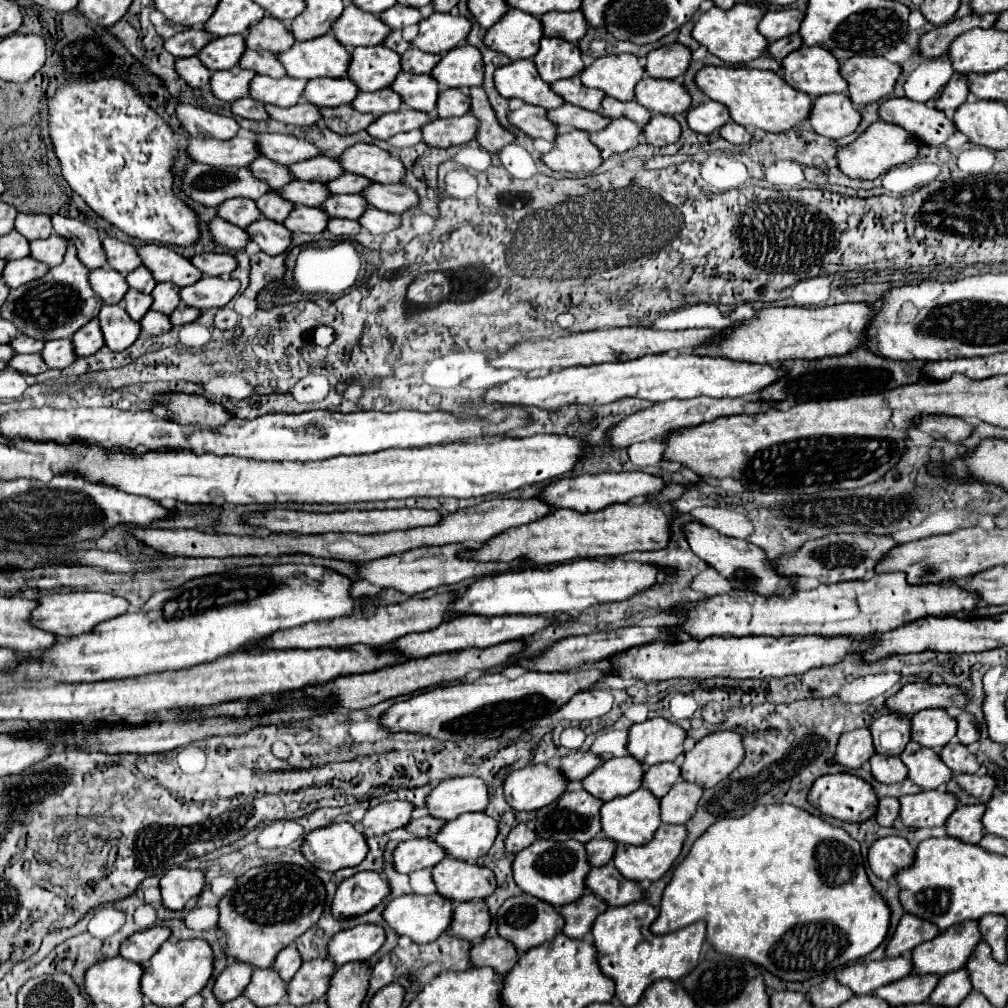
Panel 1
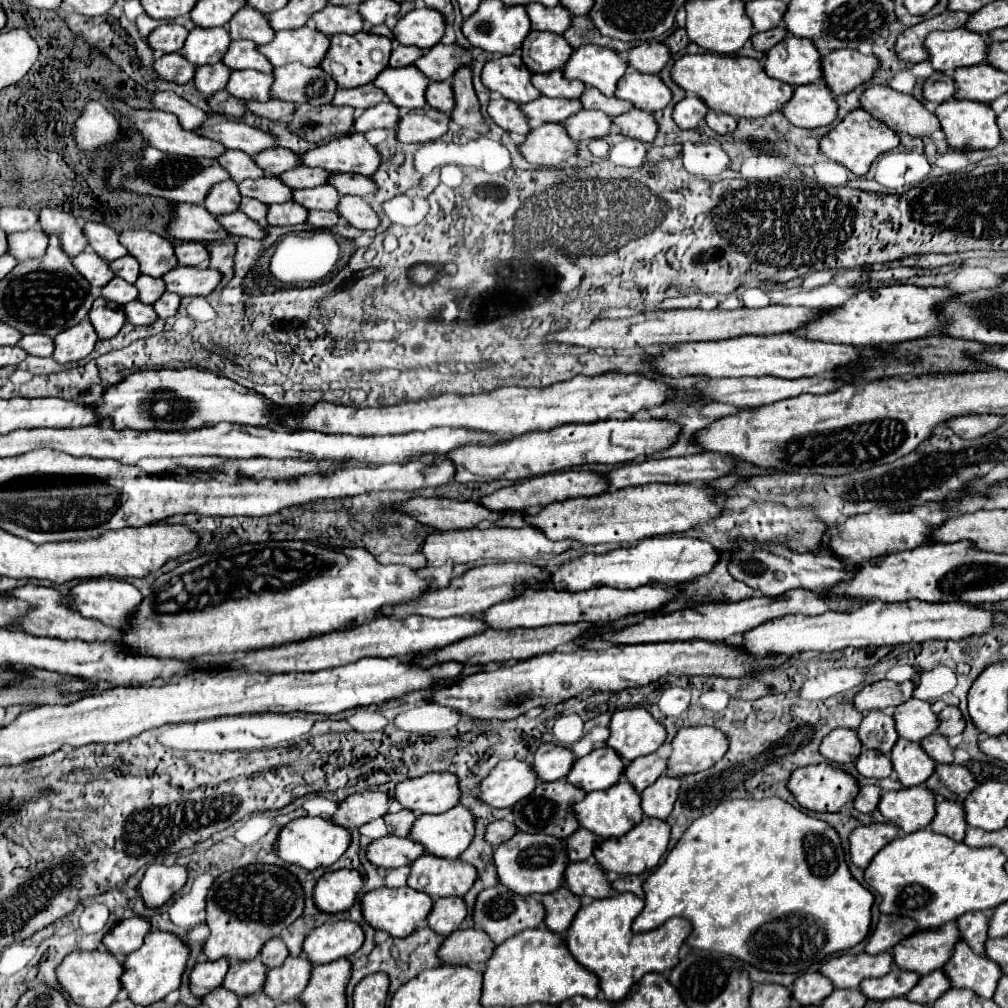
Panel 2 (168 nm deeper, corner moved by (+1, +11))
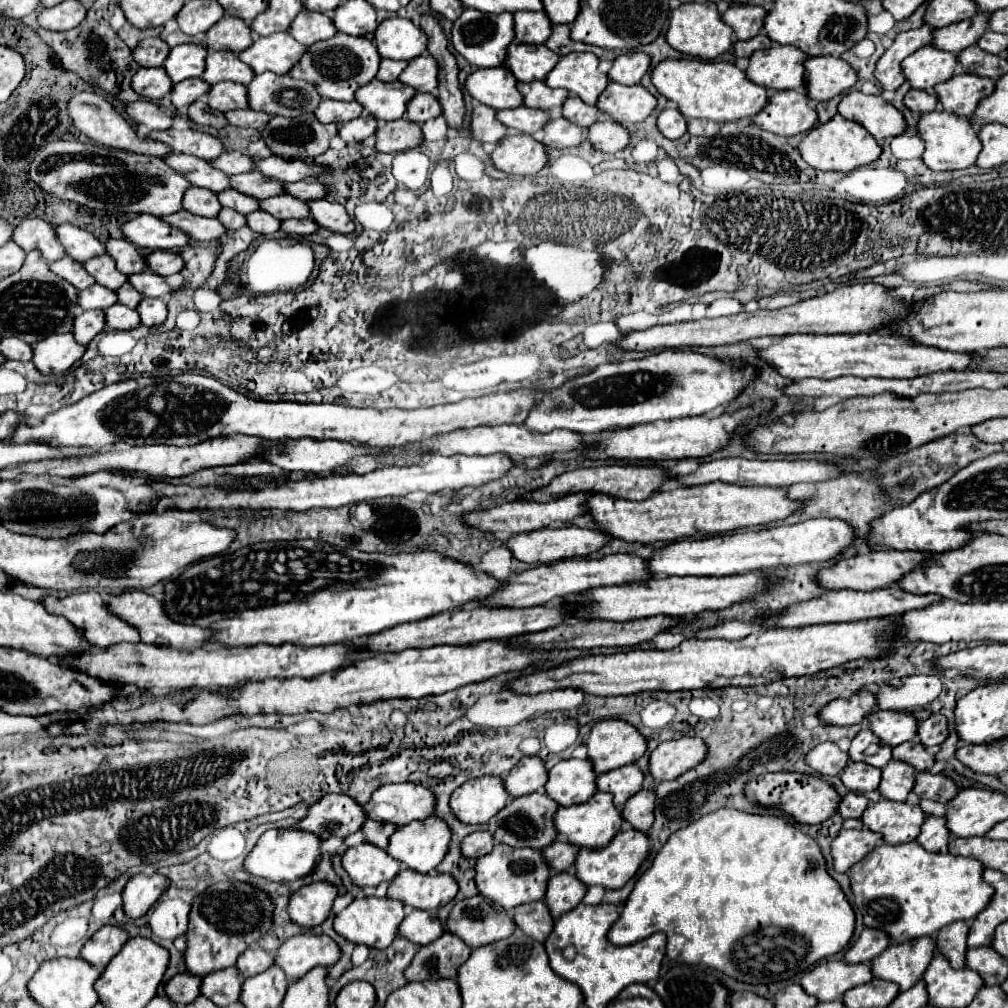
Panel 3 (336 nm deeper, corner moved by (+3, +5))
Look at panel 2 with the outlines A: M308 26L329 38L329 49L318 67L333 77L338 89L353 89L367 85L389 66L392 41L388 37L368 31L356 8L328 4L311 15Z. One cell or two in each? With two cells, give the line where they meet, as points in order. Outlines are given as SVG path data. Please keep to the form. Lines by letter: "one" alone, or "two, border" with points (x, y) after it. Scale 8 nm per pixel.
A: two, border (365, 28), (357, 30), (352, 34), (339, 32), (328, 36)

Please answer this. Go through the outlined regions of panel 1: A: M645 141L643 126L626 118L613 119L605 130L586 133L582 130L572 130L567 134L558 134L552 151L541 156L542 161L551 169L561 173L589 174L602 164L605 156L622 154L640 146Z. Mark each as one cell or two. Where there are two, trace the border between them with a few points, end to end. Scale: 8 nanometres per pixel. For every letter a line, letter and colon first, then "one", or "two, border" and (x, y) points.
A: two, border (589, 133), (589, 139), (604, 156)

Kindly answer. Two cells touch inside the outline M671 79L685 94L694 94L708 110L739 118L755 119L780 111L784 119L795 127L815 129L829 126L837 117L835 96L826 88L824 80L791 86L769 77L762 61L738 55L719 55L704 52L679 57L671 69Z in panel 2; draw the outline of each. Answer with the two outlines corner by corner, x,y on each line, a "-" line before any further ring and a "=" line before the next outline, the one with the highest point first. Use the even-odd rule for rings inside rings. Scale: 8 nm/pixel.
704,52
679,57
671,69
671,79
685,94
694,94
708,110
739,118
755,119
780,111
793,97
794,86
769,77
762,61
738,55
719,55
=
819,80
805,85
794,86
793,97
782,106
781,112
784,119
795,127
815,129
829,126
837,117
837,102
835,96
826,88
824,80

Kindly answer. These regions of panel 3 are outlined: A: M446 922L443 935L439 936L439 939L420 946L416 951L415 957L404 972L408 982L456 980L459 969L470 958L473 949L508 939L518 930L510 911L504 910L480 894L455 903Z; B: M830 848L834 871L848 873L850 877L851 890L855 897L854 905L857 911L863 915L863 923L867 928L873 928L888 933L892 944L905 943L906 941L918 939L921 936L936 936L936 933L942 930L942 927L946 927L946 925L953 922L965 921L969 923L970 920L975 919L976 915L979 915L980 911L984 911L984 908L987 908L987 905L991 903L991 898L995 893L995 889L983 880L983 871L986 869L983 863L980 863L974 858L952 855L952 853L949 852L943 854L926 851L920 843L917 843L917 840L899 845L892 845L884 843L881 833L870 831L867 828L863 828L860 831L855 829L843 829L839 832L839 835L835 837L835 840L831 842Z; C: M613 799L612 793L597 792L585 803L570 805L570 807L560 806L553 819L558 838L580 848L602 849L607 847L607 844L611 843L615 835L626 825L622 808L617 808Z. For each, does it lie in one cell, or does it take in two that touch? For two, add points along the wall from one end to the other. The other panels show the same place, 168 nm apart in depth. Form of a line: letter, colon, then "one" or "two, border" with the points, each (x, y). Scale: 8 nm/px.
A: two, border (445, 929), (456, 934), (469, 947), (473, 948)
B: two, border (883, 843), (875, 846), (848, 872)
C: one

